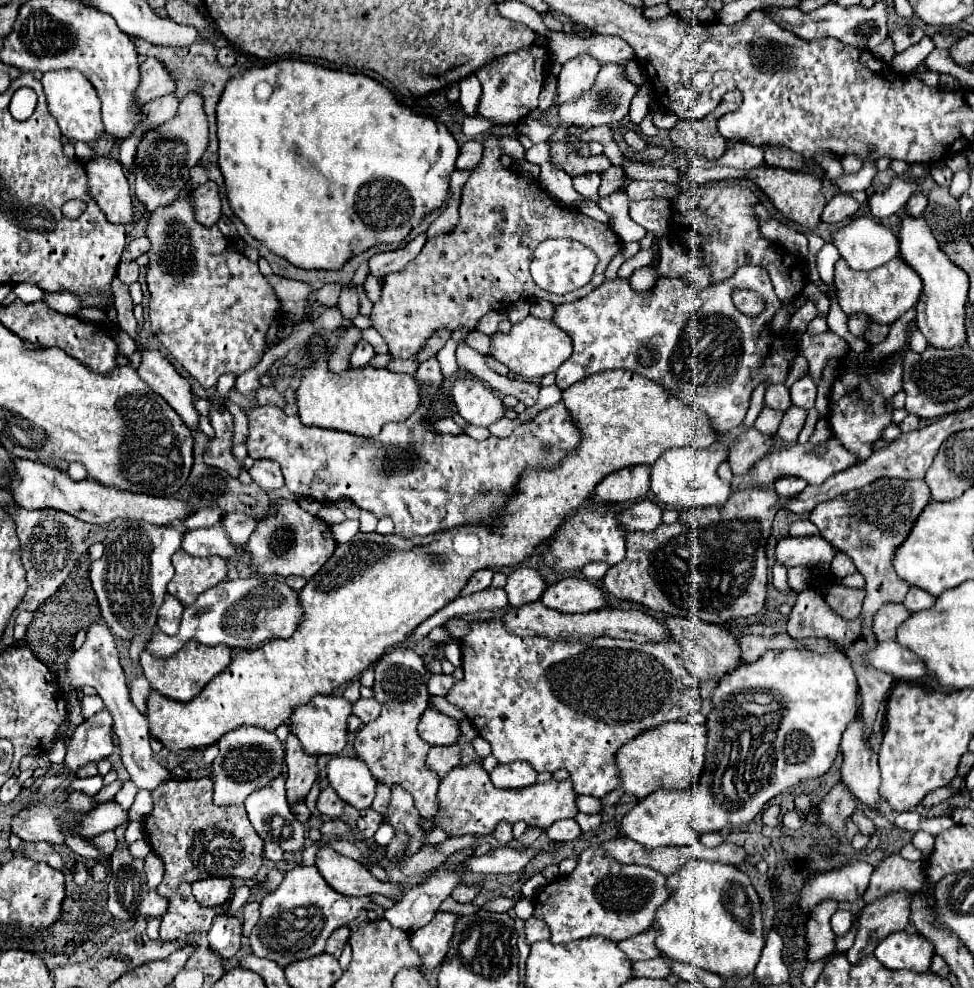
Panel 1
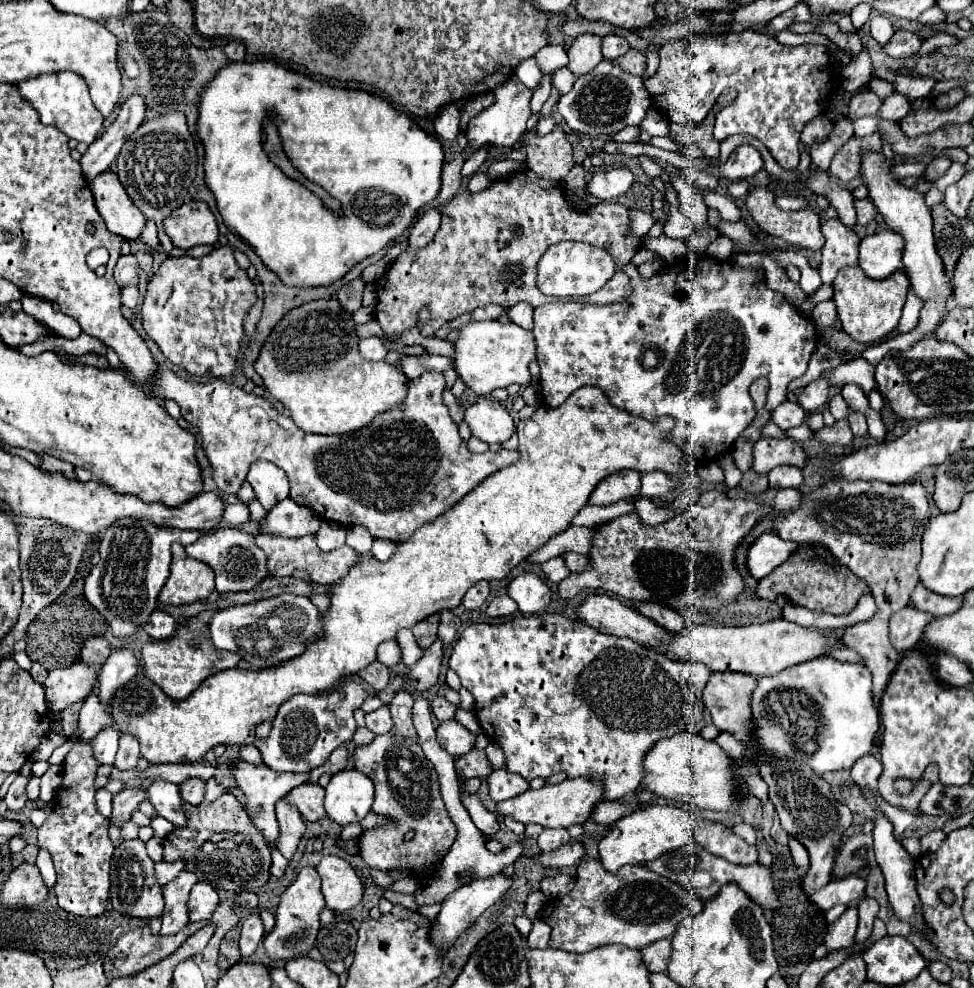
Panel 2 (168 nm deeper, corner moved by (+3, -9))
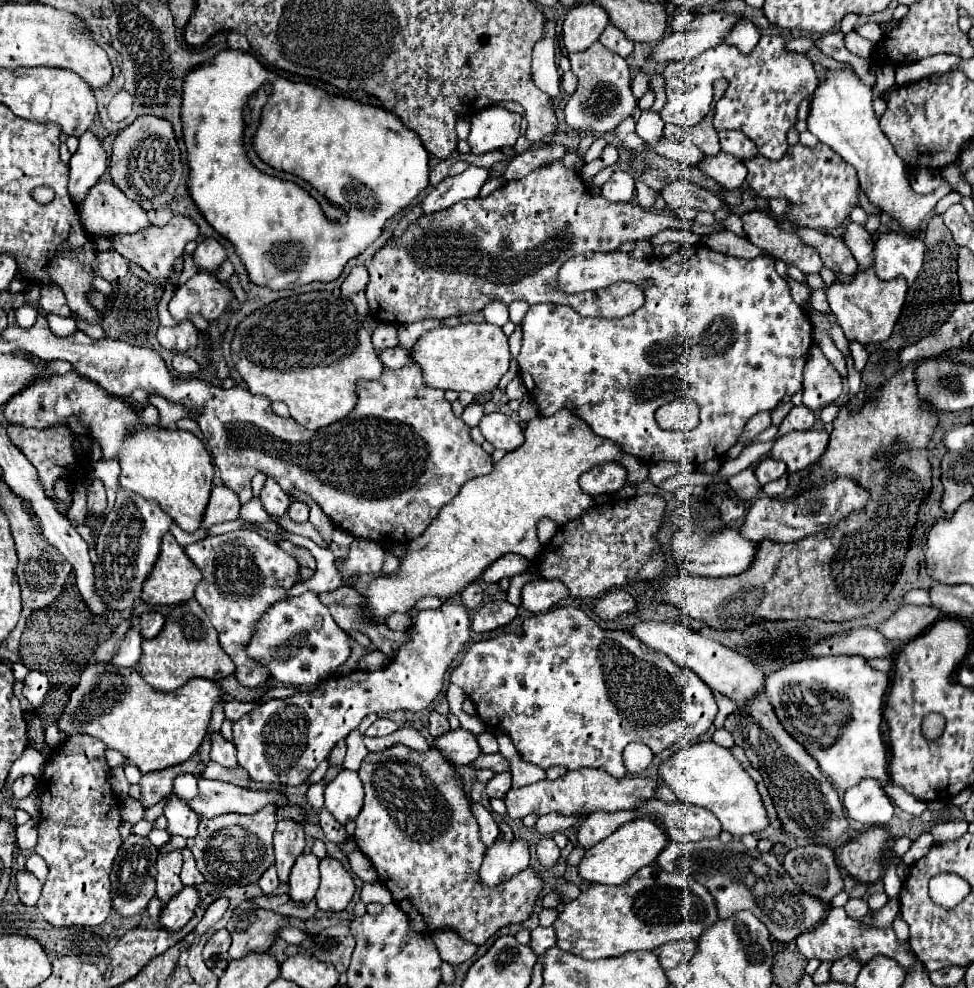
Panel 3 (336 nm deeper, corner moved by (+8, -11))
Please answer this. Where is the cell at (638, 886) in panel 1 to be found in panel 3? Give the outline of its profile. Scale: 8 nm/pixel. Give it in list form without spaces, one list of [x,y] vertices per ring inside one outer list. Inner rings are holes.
[[[657,864],[645,866],[631,880],[623,886],[605,886],[593,884],[589,890],[583,890],[579,898],[565,904],[565,910],[557,916],[553,928],[557,932],[557,946],[565,952],[571,952],[581,958],[599,960],[599,958],[613,958],[623,956],[627,952],[637,950],[655,950],[661,944],[673,940],[699,940],[705,928],[719,920],[715,898],[709,894],[705,886],[691,880],[683,874],[669,874],[661,870]]]

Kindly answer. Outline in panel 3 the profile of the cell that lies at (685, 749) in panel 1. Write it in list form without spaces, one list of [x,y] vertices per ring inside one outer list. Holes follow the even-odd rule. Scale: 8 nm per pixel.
[[[713,740],[693,744],[673,754],[659,766],[659,778],[681,800],[711,810],[719,818],[723,830],[731,832],[733,836],[759,834],[769,826],[769,816],[761,802],[757,782],[747,774],[731,750],[715,744]]]

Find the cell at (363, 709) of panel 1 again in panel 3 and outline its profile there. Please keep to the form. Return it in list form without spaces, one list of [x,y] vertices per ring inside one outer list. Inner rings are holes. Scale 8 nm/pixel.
[[[379,718],[379,720],[375,720],[375,722],[365,730],[365,736],[389,736],[389,734],[393,734],[397,728],[399,728],[399,726],[397,726],[393,720],[389,720],[389,718]]]

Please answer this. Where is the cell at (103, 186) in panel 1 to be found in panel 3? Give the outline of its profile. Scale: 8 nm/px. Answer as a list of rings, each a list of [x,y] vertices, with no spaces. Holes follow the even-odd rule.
[[[99,182],[91,188],[91,192],[87,194],[87,200],[83,202],[83,206],[79,206],[79,216],[81,216],[81,224],[85,228],[85,232],[89,236],[101,236],[107,232],[121,232],[121,234],[133,234],[139,232],[147,226],[151,226],[145,210],[135,204],[133,200],[129,200],[127,196],[123,196],[123,192],[119,192],[119,188],[115,188],[113,182]]]

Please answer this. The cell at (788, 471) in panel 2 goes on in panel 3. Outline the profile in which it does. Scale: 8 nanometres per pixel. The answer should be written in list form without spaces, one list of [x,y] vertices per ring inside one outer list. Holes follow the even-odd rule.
[[[763,458],[757,468],[755,468],[755,478],[759,480],[759,484],[767,484],[767,482],[773,482],[777,478],[781,478],[783,474],[787,472],[785,464],[779,462],[779,460],[773,460],[773,458]]]

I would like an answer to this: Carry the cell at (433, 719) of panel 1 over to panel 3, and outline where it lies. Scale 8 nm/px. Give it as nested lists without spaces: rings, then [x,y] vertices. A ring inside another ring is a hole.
[[[463,728],[449,730],[447,734],[439,736],[439,740],[435,740],[435,748],[441,750],[443,756],[447,756],[447,760],[453,762],[455,766],[473,764],[475,758],[481,754],[475,734],[471,734]]]

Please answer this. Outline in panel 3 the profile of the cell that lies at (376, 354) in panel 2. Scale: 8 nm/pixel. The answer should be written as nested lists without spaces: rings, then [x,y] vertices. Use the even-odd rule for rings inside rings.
[[[379,322],[377,328],[371,334],[373,338],[373,348],[379,352],[379,348],[393,348],[399,346],[399,338],[397,338],[397,324],[391,322]]]

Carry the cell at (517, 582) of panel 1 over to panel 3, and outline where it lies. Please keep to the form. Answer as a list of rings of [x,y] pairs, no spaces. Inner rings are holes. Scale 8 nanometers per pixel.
[[[531,580],[523,586],[523,608],[539,614],[539,612],[547,612],[549,608],[553,608],[559,600],[569,596],[569,588],[561,582],[561,580]]]

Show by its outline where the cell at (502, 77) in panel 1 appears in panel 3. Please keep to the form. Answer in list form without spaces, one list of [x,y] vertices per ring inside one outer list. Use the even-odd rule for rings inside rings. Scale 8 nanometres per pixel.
[[[491,106],[471,116],[469,146],[473,154],[511,148],[519,138],[521,116],[503,106]]]

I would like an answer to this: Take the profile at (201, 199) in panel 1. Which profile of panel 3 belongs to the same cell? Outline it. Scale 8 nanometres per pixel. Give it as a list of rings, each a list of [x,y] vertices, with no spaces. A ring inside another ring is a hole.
[[[173,216],[169,220],[169,224],[165,224],[163,228],[149,226],[143,232],[137,232],[137,234],[127,234],[127,236],[107,234],[107,238],[113,240],[113,250],[117,254],[121,254],[127,262],[133,262],[133,264],[141,266],[143,270],[147,270],[157,280],[167,278],[173,272],[173,266],[175,266],[177,258],[183,256],[185,244],[195,240],[197,236],[199,236],[199,228],[195,228],[195,222],[189,220],[187,216]]]

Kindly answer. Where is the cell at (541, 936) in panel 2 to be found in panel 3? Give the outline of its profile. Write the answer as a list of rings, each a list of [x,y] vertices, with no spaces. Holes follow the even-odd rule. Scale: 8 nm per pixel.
[[[537,926],[533,932],[531,932],[531,948],[535,954],[543,954],[547,948],[553,948],[557,944],[557,936],[555,936],[555,930],[549,926],[549,928],[543,928],[543,926]]]

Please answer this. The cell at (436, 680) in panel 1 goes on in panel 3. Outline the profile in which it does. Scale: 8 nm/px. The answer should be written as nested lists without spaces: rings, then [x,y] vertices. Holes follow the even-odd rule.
[[[431,712],[431,716],[429,716],[429,734],[433,738],[439,738],[443,732],[449,732],[447,718],[441,716],[439,712]]]

